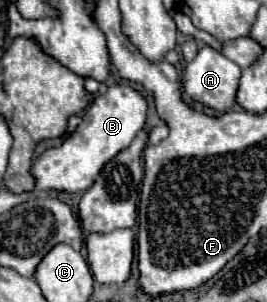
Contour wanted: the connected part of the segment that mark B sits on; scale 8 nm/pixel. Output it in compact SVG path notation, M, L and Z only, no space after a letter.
M112 85L104 95L92 101L82 117L82 123L72 135L64 137L60 147L48 147L44 153L34 157L30 169L36 183L34 191L86 191L98 177L104 163L108 163L122 149L126 149L136 133L142 131L146 123L146 109L146 99L138 91L134 91L132 87Z

